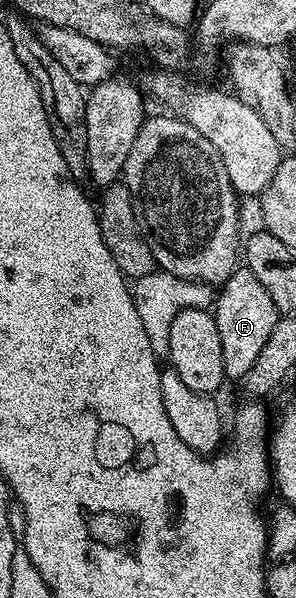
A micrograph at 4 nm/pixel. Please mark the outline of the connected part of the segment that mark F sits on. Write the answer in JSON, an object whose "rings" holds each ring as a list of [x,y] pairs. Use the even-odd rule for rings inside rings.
{"rings":[[[244,267],[234,269],[224,285],[220,286],[215,297],[216,305],[217,309],[212,310],[212,315],[219,327],[219,343],[223,343],[223,367],[226,378],[243,379],[247,371],[255,367],[255,359],[259,359],[259,351],[263,351],[263,343],[267,343],[267,339],[271,339],[271,331],[275,331],[279,320],[277,308],[275,303],[271,303],[271,295],[267,295],[263,283],[259,283],[259,279],[255,279],[255,275],[251,275],[251,271]]]}

